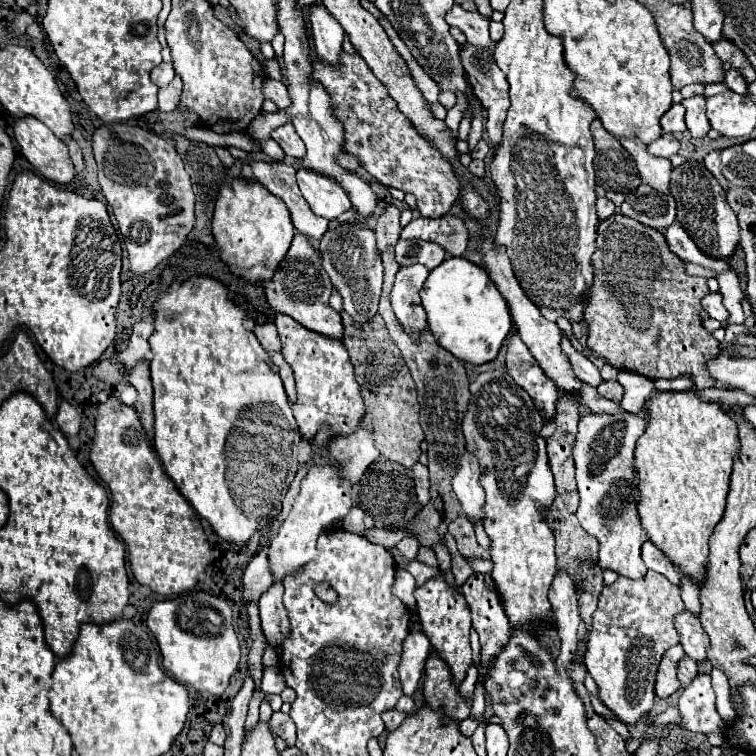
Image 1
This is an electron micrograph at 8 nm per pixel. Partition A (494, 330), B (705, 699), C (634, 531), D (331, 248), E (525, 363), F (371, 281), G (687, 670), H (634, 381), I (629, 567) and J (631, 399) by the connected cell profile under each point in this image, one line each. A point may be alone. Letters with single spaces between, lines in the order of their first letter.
A
B
C I
D F
E
G
H J

